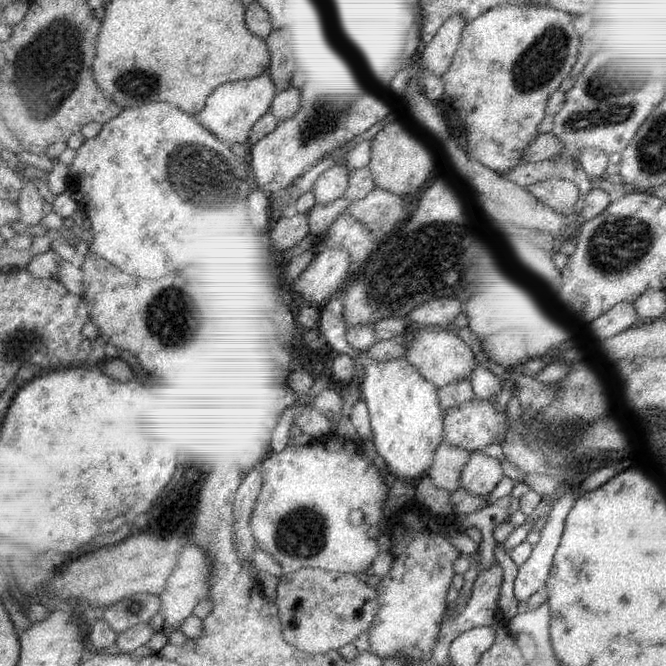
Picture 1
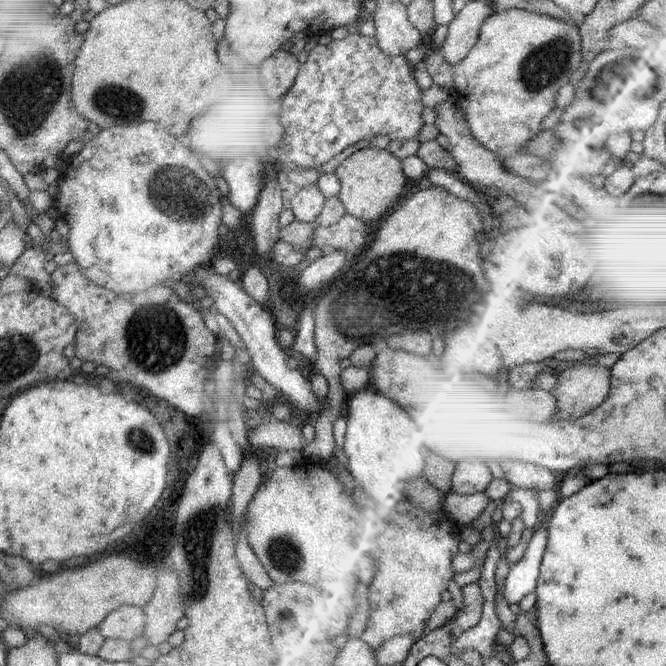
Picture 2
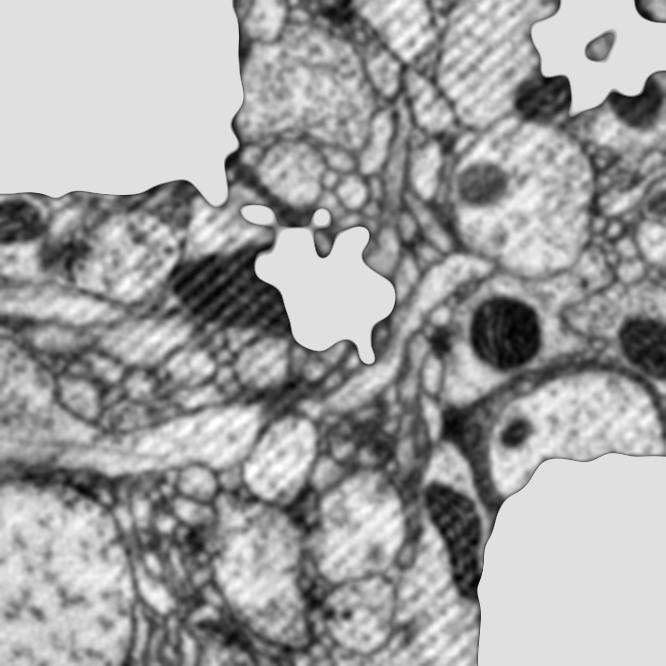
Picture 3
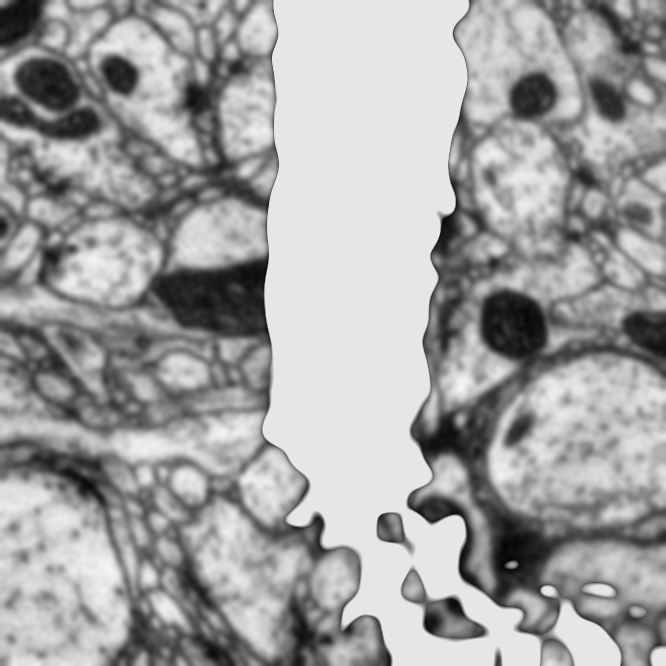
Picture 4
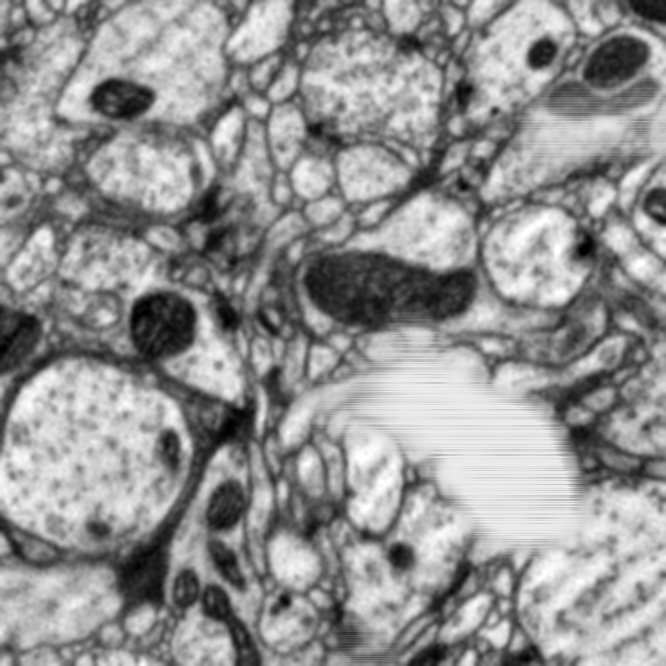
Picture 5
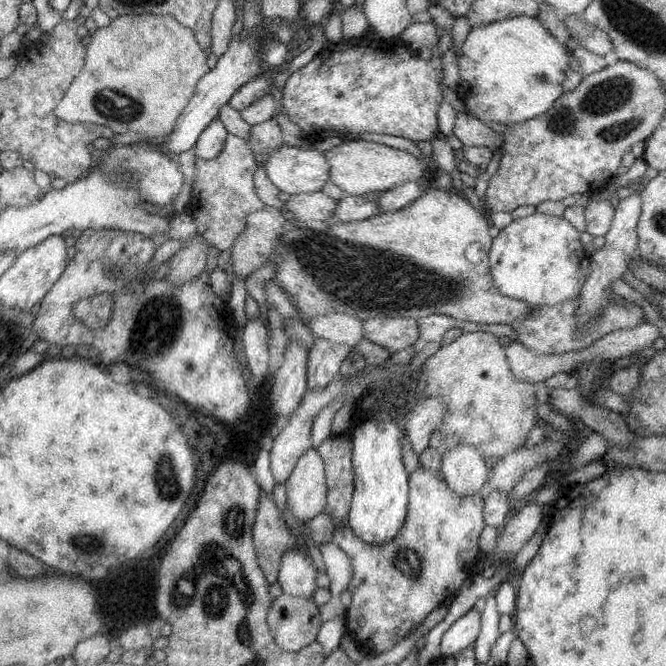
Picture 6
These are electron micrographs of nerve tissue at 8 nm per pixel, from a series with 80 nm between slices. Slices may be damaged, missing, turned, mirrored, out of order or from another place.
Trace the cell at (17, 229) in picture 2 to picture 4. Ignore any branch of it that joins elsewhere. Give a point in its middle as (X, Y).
(646, 254)

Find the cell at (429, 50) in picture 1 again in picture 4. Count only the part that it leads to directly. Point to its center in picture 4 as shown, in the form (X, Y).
(171, 23)

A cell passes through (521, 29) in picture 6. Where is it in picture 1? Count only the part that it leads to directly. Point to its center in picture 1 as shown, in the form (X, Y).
(510, 60)

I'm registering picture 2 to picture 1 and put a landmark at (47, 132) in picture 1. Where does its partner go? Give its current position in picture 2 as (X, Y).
(33, 147)

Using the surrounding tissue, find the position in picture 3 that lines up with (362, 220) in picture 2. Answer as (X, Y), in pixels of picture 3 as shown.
(297, 211)

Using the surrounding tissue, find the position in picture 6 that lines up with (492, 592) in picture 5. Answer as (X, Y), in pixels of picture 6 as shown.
(492, 604)

